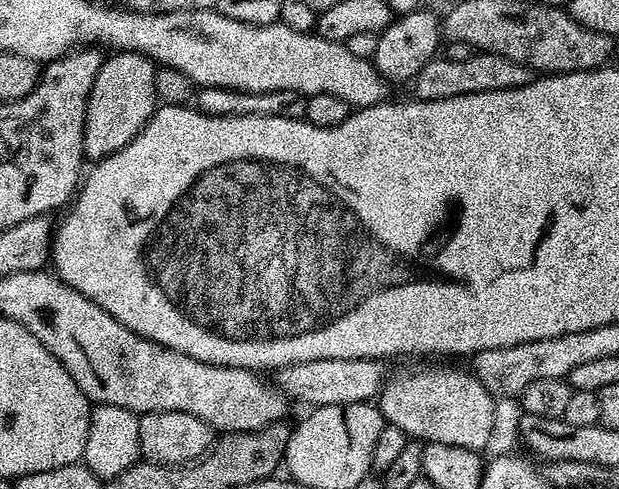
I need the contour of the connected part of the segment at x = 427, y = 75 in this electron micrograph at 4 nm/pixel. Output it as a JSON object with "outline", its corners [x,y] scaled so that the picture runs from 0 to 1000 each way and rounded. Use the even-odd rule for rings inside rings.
{"outline":[[[771,104],[758,121],[733,125],[721,112],[706,112],[680,145],[674,145],[667,168],[669,196],[680,207],[700,202],[732,202],[732,194],[758,194],[777,186],[809,186],[853,174],[861,162],[859,143],[842,129],[829,129],[829,121],[816,121],[809,112]]]}

